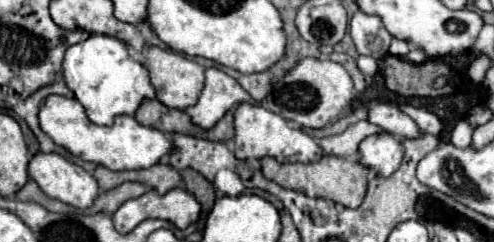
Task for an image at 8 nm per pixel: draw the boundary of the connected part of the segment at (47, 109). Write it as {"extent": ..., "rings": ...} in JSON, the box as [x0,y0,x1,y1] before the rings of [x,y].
{"extent":[40,96,174,170],"rings":[[[48,96],[40,108],[42,130],[60,146],[64,146],[74,156],[106,166],[110,170],[140,170],[150,168],[162,160],[162,156],[174,150],[174,144],[164,132],[152,126],[142,126],[134,116],[116,116],[112,126],[96,126],[88,120],[82,104],[76,98]]]}

